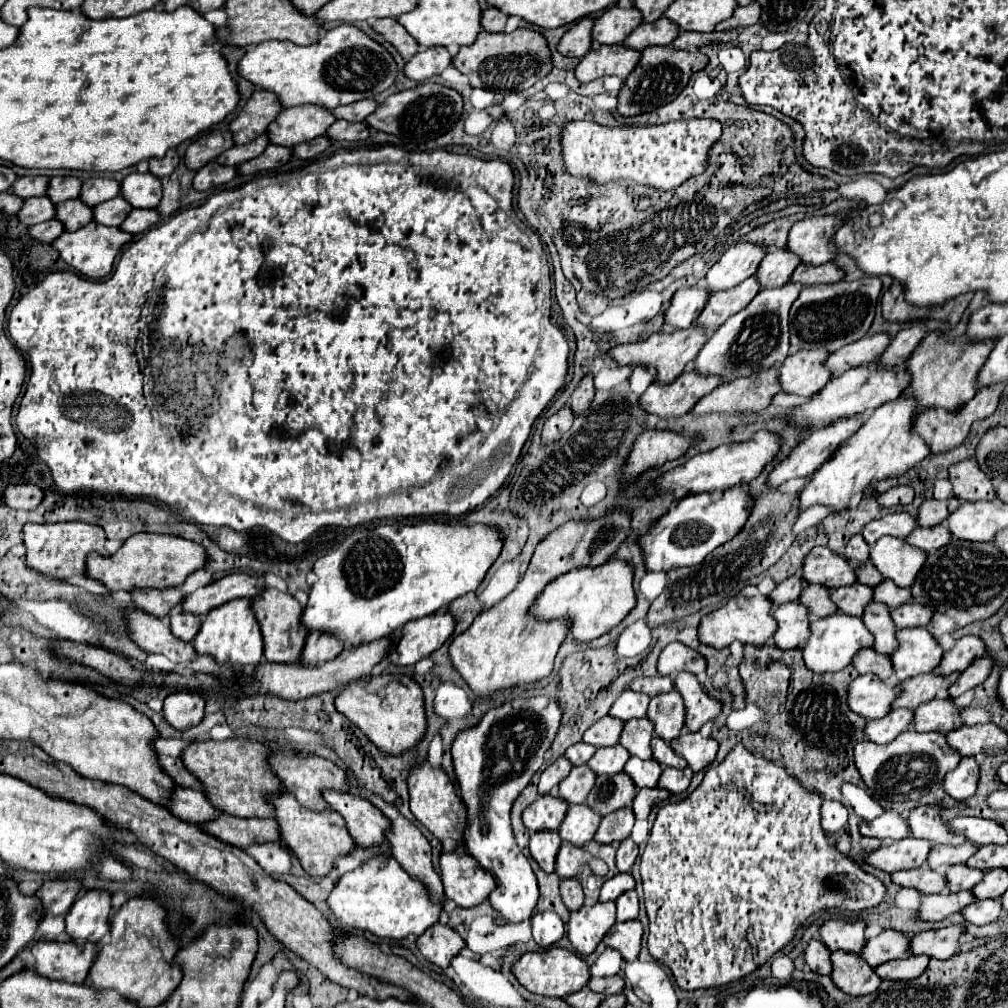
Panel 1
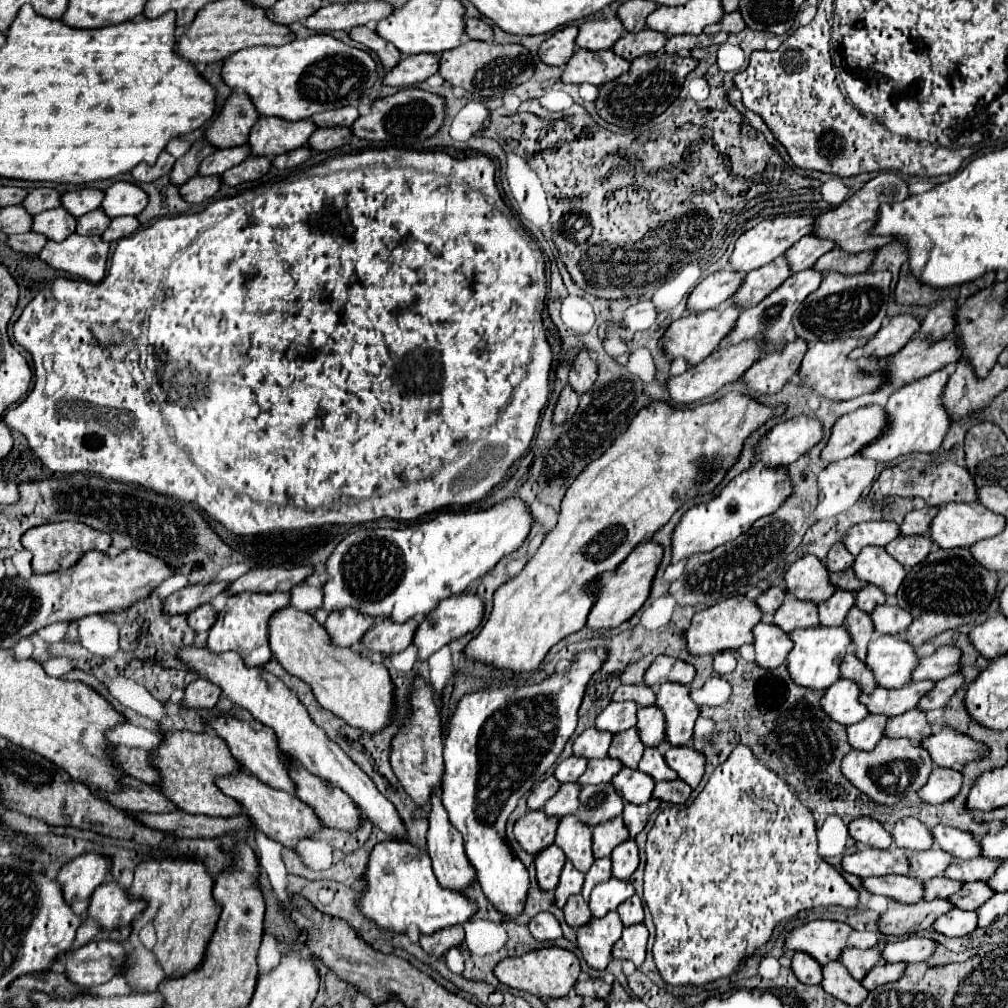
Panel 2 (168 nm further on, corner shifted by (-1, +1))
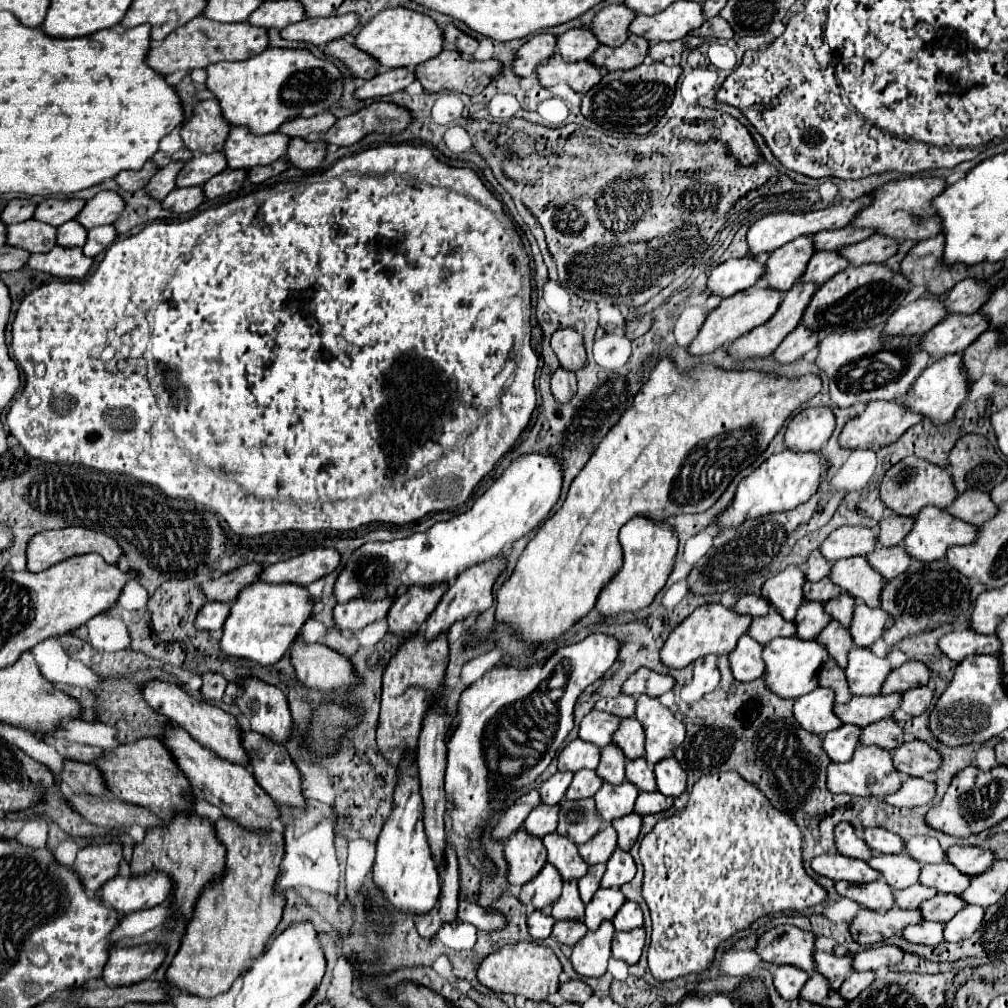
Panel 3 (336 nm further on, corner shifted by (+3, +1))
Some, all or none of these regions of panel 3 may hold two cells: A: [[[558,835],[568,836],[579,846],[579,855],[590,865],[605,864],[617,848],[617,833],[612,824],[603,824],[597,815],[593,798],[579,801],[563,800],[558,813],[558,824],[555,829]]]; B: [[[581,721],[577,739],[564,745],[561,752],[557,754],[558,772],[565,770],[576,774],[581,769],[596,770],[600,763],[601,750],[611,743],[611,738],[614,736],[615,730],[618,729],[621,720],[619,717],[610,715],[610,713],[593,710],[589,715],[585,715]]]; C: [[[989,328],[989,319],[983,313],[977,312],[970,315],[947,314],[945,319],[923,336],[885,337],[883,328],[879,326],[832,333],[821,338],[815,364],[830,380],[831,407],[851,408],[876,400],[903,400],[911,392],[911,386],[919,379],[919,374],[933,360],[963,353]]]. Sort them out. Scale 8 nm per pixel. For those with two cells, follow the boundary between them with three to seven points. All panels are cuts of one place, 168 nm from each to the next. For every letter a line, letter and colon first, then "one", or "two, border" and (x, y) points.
A: two, border (603, 824), (588, 840), (578, 845)
B: two, border (577, 739), (586, 740), (601, 749)
C: two, border (922, 336), (918, 345), (929, 354), (932, 360)

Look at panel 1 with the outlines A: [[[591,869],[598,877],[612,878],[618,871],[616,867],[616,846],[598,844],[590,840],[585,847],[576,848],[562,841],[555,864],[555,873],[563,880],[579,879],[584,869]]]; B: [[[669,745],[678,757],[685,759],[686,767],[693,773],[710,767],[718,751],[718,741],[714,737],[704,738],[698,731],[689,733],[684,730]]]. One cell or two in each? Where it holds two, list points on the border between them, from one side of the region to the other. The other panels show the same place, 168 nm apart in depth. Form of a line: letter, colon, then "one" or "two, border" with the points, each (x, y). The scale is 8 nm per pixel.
A: two, border (583, 848), (605, 863), (607, 867), (606, 877)
B: one

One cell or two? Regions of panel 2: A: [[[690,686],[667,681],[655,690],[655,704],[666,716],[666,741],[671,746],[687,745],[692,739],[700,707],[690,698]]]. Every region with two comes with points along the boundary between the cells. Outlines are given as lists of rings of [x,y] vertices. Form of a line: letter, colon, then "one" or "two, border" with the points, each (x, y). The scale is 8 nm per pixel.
A: one

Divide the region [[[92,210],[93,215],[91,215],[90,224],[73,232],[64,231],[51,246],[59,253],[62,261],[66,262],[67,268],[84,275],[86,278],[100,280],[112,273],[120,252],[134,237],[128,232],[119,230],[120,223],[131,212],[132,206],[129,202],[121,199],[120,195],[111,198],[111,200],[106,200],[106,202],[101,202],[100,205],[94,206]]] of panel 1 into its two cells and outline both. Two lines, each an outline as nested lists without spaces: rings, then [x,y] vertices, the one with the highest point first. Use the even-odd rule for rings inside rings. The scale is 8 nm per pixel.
[[[120,195],[111,198],[111,200],[106,200],[106,202],[101,202],[100,205],[94,206],[92,210],[91,220],[93,222],[107,227],[119,227],[127,214],[131,212],[132,206],[129,202],[121,199]]]
[[[91,220],[90,224],[82,226],[79,230],[64,231],[51,246],[59,253],[62,261],[66,262],[67,268],[86,278],[100,280],[112,273],[120,252],[129,241],[132,241],[133,237],[132,234],[119,230],[119,227],[102,226]]]

